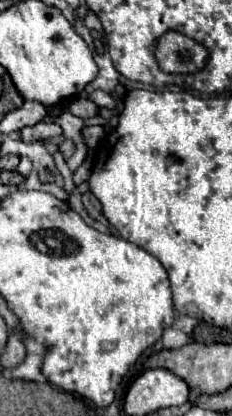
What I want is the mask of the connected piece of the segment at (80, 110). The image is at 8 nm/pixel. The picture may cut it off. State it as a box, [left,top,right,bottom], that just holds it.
[67,97,97,117]

